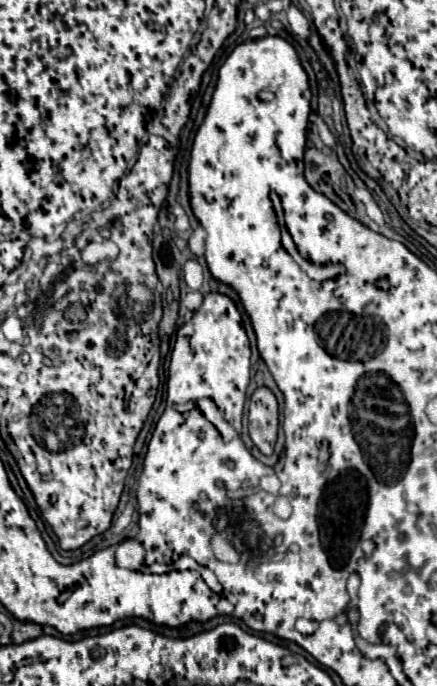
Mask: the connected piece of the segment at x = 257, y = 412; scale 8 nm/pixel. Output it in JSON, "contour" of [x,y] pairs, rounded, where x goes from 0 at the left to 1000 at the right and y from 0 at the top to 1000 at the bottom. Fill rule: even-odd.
{"contour":[[[590,564],[572,582],[568,596],[568,628],[581,649],[604,660],[622,663],[636,631],[636,587],[618,567]]]}

